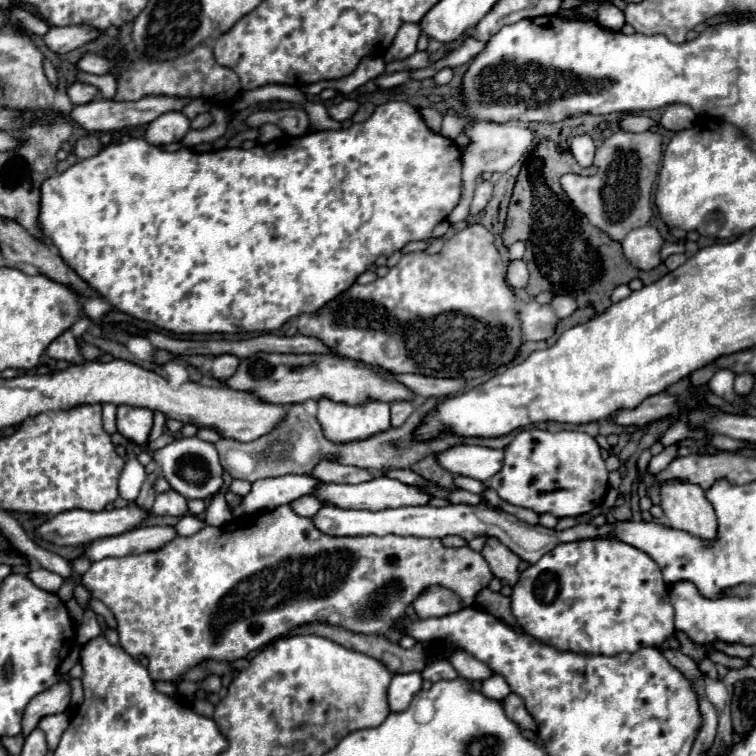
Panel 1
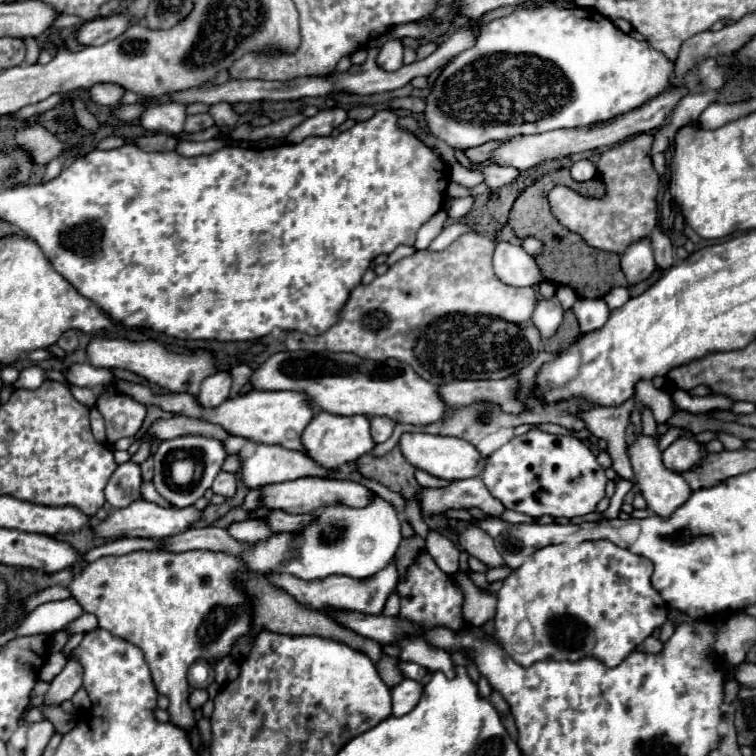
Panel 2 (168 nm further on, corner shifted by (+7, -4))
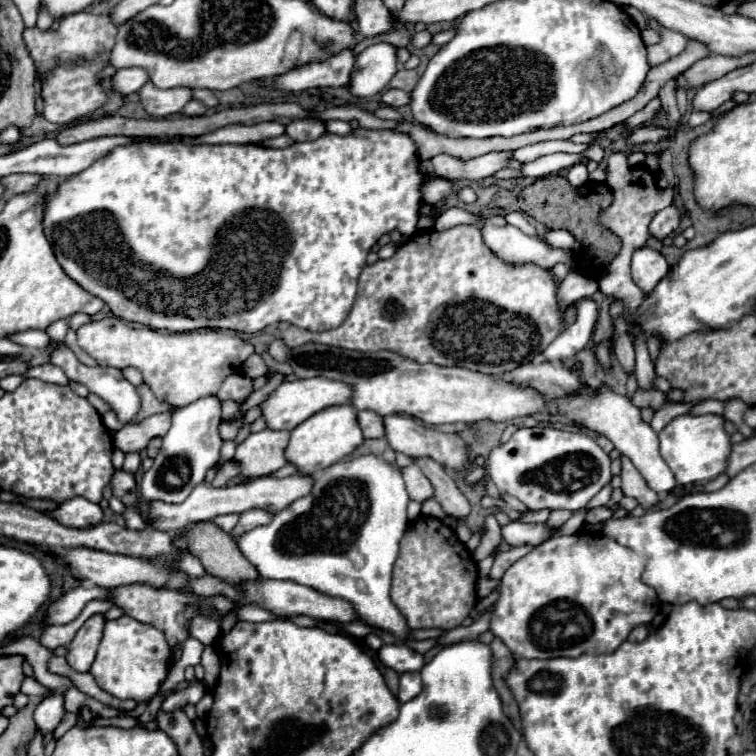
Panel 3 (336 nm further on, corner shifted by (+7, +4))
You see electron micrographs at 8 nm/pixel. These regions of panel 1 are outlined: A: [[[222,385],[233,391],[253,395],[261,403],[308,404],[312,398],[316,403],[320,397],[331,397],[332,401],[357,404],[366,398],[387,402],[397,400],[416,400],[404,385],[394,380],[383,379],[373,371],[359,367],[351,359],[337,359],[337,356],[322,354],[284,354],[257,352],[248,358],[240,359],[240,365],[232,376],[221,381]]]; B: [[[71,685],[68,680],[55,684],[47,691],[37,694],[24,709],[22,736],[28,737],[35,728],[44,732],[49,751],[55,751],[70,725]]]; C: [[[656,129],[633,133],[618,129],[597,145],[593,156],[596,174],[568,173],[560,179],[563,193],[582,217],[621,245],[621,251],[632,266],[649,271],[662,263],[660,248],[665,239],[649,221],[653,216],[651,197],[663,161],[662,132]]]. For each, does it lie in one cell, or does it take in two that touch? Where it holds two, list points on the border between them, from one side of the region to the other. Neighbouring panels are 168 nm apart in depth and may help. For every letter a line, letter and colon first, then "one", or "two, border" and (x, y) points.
A: one
B: two, border (67, 711), (44, 716), (37, 724), (37, 727)
C: two, border (648, 224), (634, 227), (620, 243)

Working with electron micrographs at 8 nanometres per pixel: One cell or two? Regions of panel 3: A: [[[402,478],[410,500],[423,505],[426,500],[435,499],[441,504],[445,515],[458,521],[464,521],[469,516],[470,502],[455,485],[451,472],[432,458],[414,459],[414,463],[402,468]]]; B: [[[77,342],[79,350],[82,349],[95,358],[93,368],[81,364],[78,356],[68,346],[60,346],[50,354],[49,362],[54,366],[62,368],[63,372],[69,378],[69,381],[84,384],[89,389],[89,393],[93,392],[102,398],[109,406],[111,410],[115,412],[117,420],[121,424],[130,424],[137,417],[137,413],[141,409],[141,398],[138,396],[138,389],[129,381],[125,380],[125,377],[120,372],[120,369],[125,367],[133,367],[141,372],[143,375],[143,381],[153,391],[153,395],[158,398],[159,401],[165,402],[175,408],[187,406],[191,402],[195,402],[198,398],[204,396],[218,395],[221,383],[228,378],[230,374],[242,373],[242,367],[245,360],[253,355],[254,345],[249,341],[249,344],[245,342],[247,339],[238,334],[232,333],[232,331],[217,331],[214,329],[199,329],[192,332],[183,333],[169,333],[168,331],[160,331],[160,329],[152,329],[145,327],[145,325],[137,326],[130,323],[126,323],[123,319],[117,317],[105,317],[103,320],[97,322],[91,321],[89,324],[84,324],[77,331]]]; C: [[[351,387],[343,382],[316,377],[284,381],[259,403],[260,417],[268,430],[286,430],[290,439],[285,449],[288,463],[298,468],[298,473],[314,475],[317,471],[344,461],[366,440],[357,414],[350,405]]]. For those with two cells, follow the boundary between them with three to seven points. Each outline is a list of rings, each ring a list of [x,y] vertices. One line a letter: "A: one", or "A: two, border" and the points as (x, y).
A: two, border (414, 462), (432, 485), (434, 498)
B: two, border (94, 364), (109, 365), (119, 369)
C: two, border (349, 404), (342, 403), (324, 407), (307, 417), (290, 433)

